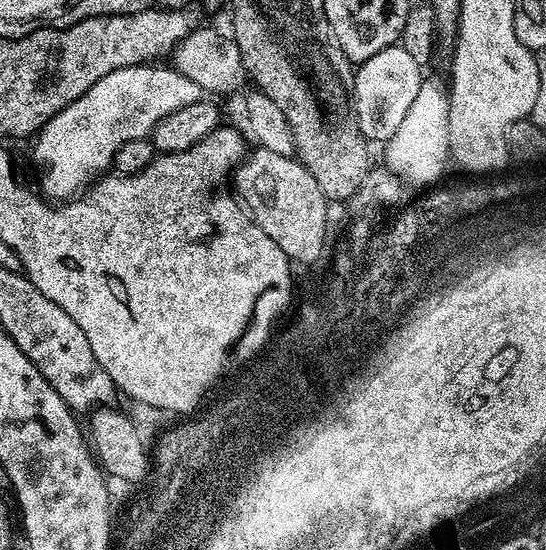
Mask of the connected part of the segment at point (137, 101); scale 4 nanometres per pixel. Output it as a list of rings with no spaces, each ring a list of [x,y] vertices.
[[[142,65],[140,67],[124,67],[115,69],[115,73],[107,73],[107,77],[95,81],[83,97],[71,101],[51,121],[37,132],[33,143],[33,159],[41,170],[41,187],[39,191],[46,200],[68,201],[84,192],[94,181],[101,178],[113,166],[113,154],[127,141],[136,139],[149,139],[152,136],[155,125],[165,115],[175,113],[175,109],[183,109],[183,105],[191,105],[203,98],[203,92],[199,85],[190,77],[180,75],[172,66],[166,65]]]

